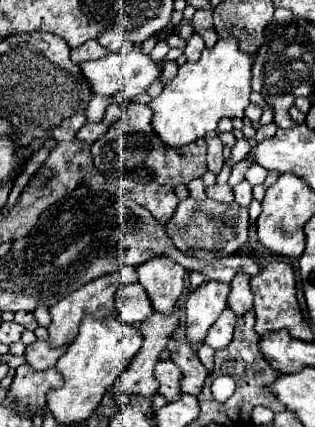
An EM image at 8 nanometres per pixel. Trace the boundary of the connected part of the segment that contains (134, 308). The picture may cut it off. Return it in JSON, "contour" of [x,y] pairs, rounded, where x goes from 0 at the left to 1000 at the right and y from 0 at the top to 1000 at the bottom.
{"contour":[[[441,663],[384,667],[365,691],[365,724],[390,756],[448,756],[486,738],[479,710],[467,710],[467,686]]]}

